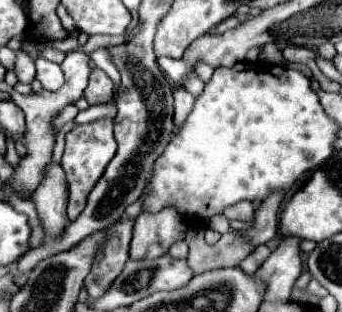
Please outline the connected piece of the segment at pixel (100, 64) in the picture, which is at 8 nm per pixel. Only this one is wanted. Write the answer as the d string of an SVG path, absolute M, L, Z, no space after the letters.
M97 48L97 50L93 50L93 52L89 54L89 58L91 58L91 62L93 62L97 68L101 68L103 72L107 72L107 76L113 80L114 87L117 90L119 88L119 72L117 72L117 68L115 68L115 64L113 64L113 60L111 60L109 50L107 50L107 48Z

